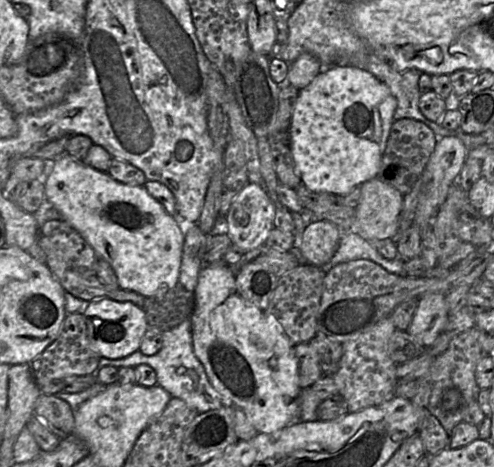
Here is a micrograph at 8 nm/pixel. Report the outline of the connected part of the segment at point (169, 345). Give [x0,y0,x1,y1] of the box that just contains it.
[98,318,225,414]

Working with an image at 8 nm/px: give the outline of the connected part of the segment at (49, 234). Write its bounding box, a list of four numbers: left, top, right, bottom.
[37,220,144,307]

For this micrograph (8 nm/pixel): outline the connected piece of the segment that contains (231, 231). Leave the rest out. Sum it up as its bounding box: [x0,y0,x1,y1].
[223,182,274,252]

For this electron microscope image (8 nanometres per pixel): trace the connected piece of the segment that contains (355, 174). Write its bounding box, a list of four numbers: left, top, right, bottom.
[289,66,397,196]

